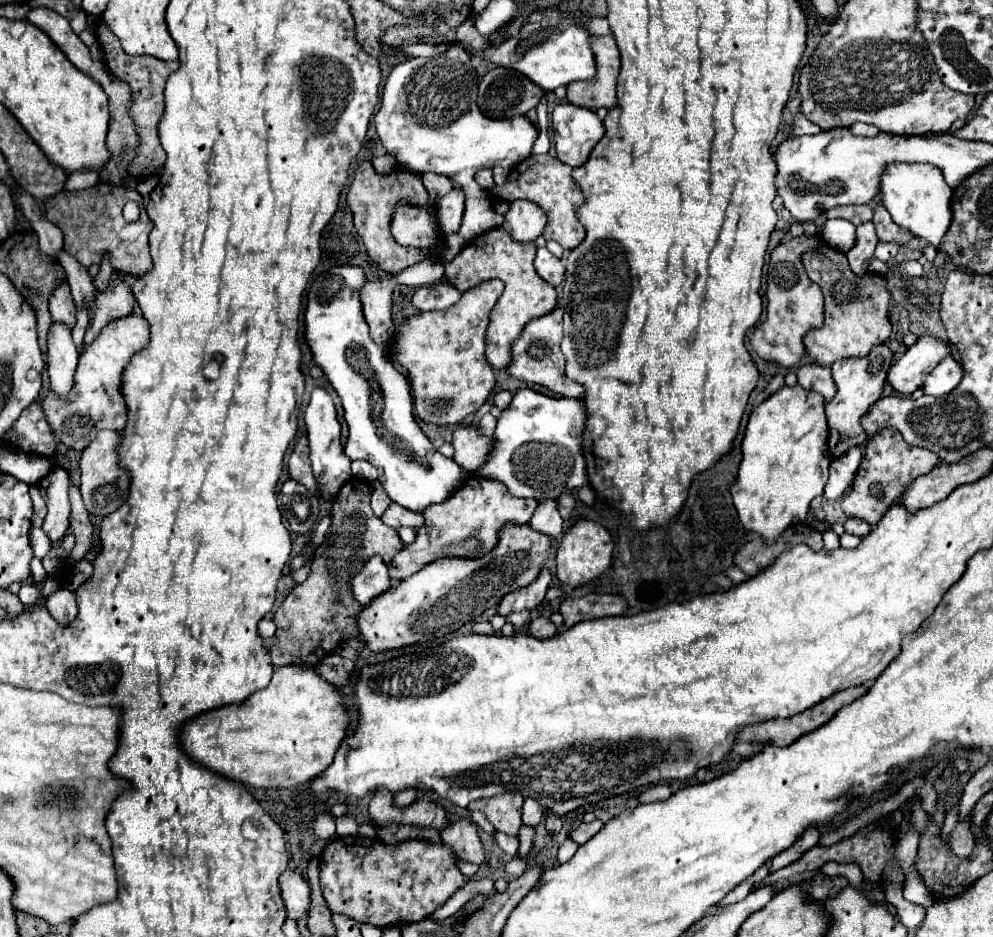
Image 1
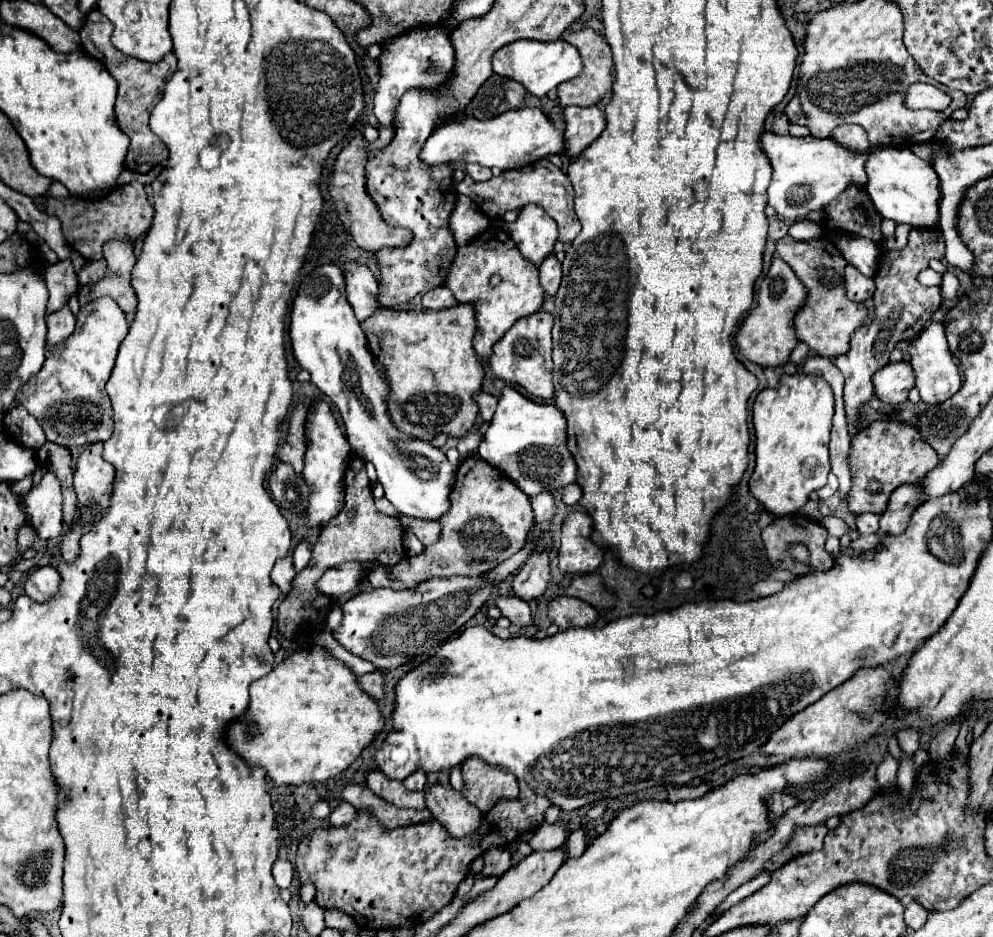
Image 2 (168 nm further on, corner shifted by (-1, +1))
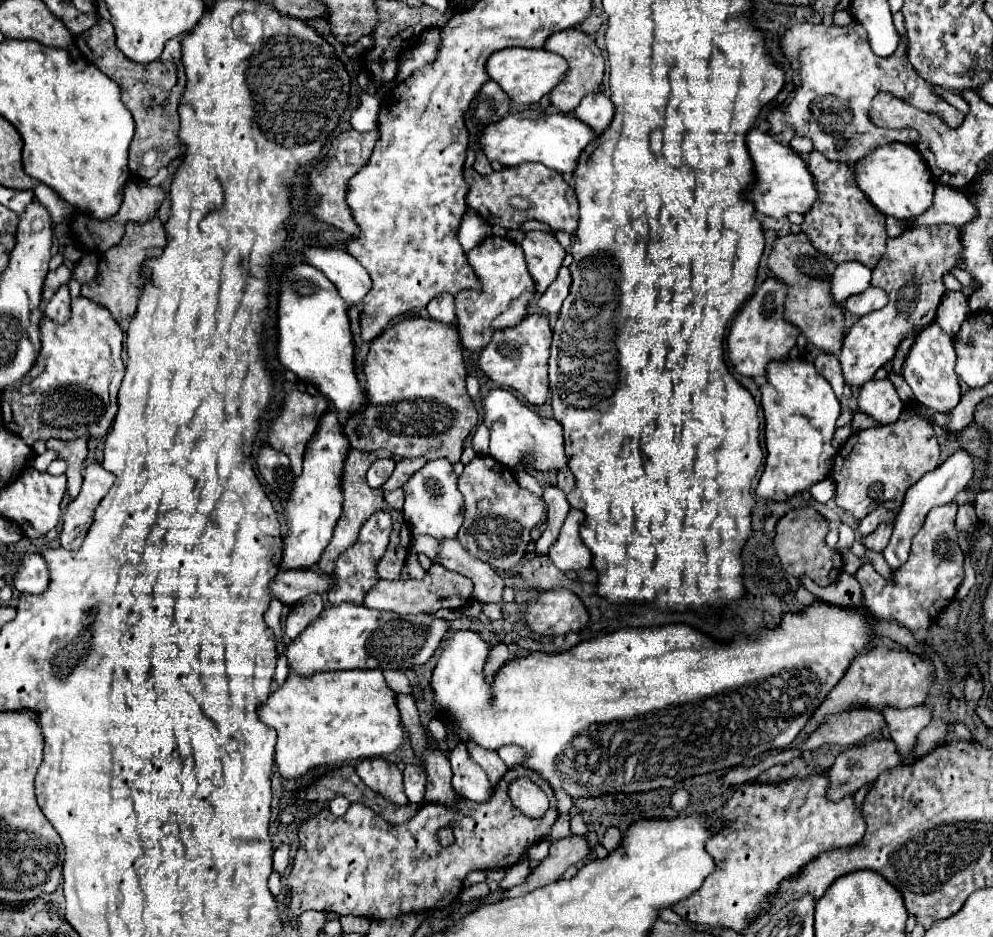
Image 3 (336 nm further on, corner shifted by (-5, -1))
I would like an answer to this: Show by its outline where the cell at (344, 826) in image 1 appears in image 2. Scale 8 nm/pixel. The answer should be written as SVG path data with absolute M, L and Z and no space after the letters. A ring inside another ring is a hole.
M342 802L342 804L338 804L338 806L330 812L328 820L330 820L332 826L346 826L346 824L354 818L354 814L356 814L354 806L350 806L348 802Z

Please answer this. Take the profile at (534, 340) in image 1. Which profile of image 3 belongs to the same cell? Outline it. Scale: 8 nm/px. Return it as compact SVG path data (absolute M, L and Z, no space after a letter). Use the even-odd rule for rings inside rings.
M530 314L518 326L494 332L492 342L480 352L480 368L494 382L518 390L530 404L544 404L548 398L548 356L552 328L544 314Z

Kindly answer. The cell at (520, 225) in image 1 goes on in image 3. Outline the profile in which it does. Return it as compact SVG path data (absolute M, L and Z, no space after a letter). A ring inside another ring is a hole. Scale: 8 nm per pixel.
M542 230L526 232L522 248L526 254L528 270L536 282L536 290L542 294L556 278L558 268L562 266L562 260L566 256L566 250L560 246L552 232Z

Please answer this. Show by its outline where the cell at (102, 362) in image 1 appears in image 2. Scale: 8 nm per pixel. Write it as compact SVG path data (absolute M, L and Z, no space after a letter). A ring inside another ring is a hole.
M102 296L80 306L76 330L62 346L48 348L42 370L18 390L14 406L24 406L42 426L46 440L54 444L76 448L108 440L112 434L112 406L104 386L126 334L126 316L112 298Z

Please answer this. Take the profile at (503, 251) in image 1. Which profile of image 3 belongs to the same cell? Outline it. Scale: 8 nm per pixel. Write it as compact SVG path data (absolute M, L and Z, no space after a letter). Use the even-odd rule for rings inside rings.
M488 236L482 244L472 248L468 254L468 264L474 268L482 288L480 290L462 290L454 296L456 300L456 324L462 336L462 346L480 352L490 342L490 336L500 328L510 328L522 322L528 314L528 302L536 294L534 278L530 276L524 252L520 244L514 244L508 238Z

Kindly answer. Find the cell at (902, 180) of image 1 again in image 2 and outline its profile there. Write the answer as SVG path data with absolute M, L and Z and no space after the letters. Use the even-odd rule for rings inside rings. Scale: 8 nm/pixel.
M882 146L874 148L866 160L866 192L870 194L876 210L882 218L910 224L912 228L932 228L938 224L938 202L940 202L940 180L934 168L912 154L904 146Z

